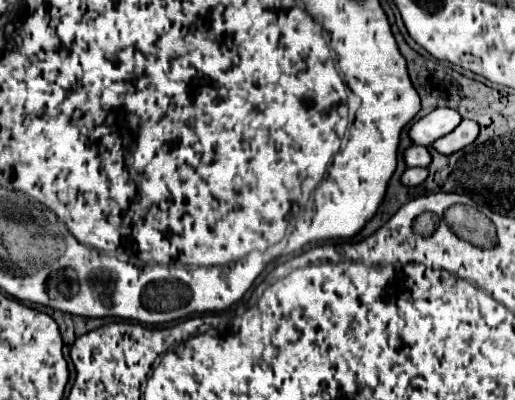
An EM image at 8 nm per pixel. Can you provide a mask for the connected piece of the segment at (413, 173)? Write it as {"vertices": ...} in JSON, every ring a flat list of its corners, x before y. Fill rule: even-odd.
{"vertices":[[406,169,400,177,402,185,408,185,408,187,420,185,424,179,426,179,426,169]]}

